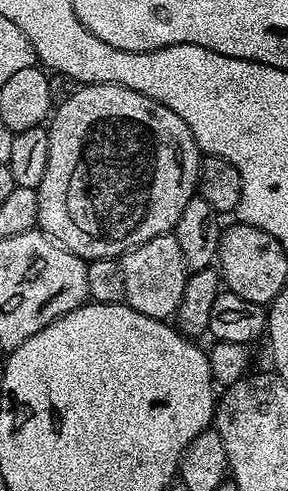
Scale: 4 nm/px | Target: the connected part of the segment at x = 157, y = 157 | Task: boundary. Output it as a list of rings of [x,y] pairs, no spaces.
[[[98,84],[97,86],[81,85],[65,100],[55,107],[50,121],[47,123],[48,139],[50,140],[50,156],[46,160],[46,176],[42,176],[40,185],[36,187],[38,196],[38,226],[53,242],[59,242],[65,250],[76,254],[79,258],[91,260],[94,258],[120,258],[136,246],[142,245],[152,237],[169,233],[175,227],[178,216],[182,216],[182,208],[197,193],[200,180],[200,164],[202,151],[196,145],[190,128],[174,111],[158,104],[158,100],[150,100],[142,92],[134,92],[130,88]]]

